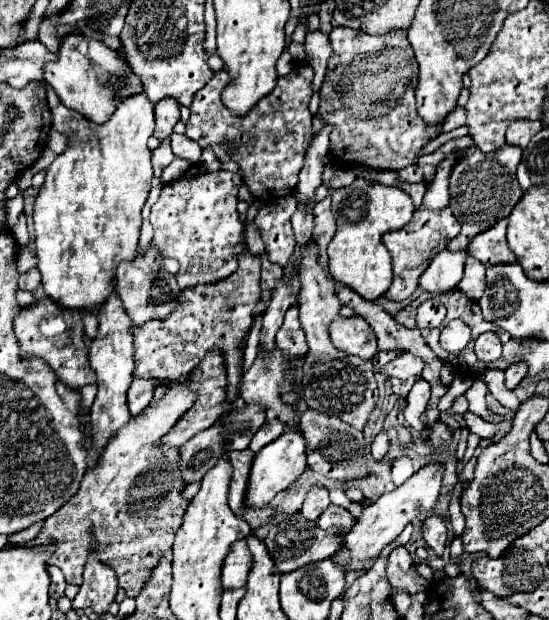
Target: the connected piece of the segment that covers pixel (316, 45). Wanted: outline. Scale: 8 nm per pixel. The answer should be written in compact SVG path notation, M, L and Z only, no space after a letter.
M308 30L304 48L306 48L306 54L308 54L308 64L314 68L312 88L320 90L320 86L324 82L324 74L326 74L326 64L328 64L328 58L332 54L328 36L320 30Z

